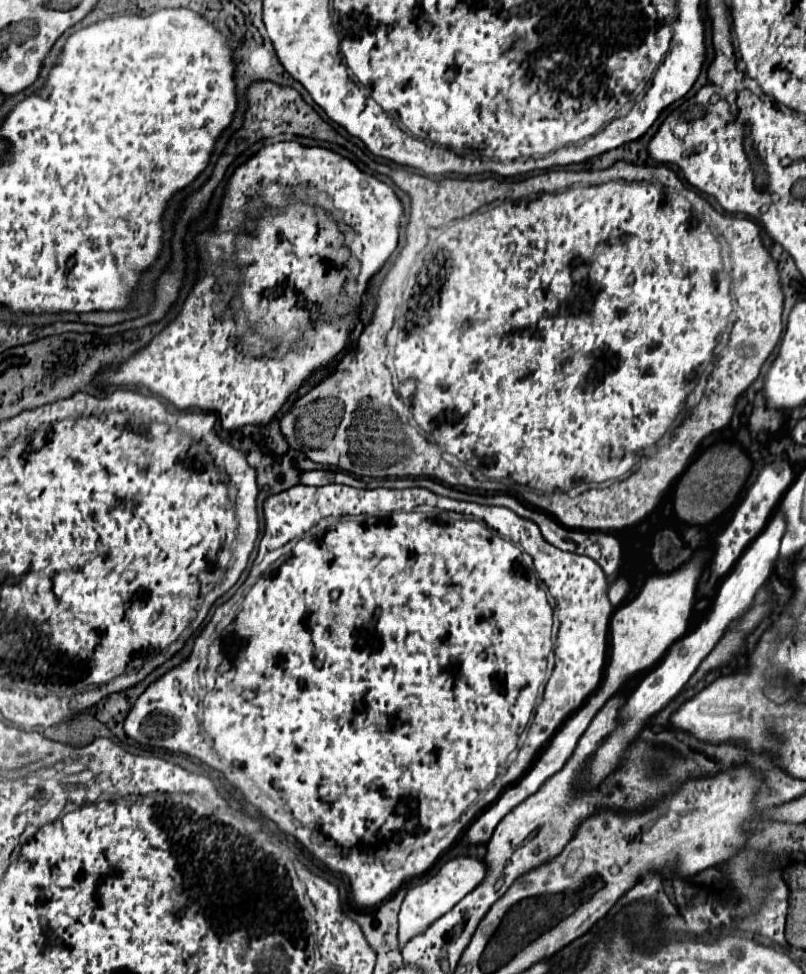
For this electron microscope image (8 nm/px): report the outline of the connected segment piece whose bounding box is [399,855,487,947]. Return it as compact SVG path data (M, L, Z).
M457 855L451 861L447 861L437 875L433 875L431 879L427 879L421 885L411 885L405 893L401 911L399 911L399 943L401 947L415 937L417 933L425 931L433 921L437 921L437 917L445 915L449 909L453 909L455 903L459 903L467 893L471 893L473 889L477 889L477 885L481 885L481 881L485 881L487 877L487 865L483 859L475 857L475 855Z

